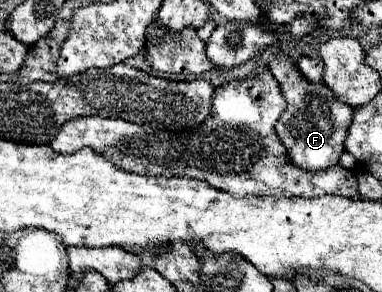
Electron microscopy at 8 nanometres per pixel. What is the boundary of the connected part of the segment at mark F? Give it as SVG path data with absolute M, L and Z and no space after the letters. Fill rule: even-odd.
M276 53L270 59L270 71L280 83L280 91L288 103L286 111L274 125L278 139L286 147L288 161L304 171L324 171L328 167L334 167L344 151L344 139L354 109L350 109L346 103L336 101L326 85L308 81L300 73L292 57L286 53Z

